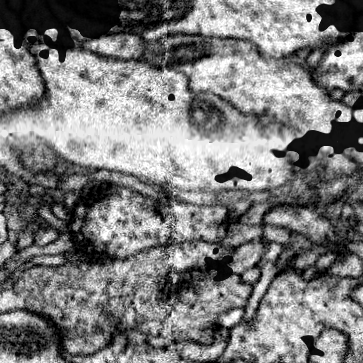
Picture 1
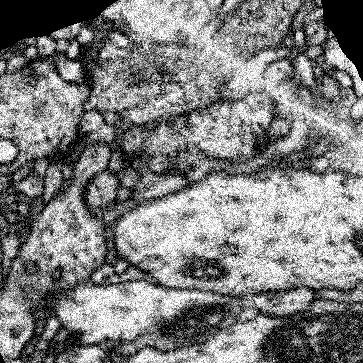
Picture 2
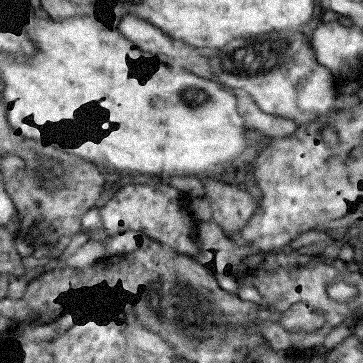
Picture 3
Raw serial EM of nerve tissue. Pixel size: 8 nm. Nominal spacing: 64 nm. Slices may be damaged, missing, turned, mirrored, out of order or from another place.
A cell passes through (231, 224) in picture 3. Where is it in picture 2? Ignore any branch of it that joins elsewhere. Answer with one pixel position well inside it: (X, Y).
(104, 188)

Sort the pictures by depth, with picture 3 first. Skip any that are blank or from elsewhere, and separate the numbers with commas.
3, 2, 1

